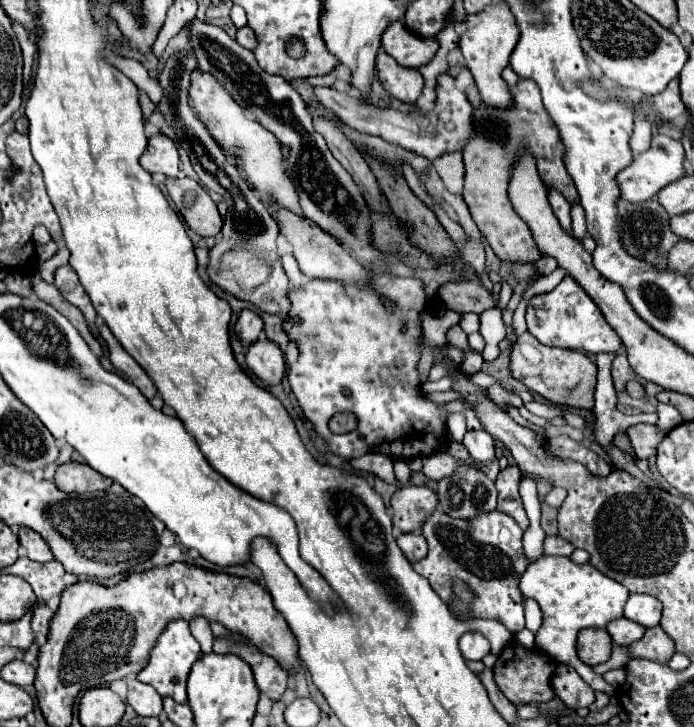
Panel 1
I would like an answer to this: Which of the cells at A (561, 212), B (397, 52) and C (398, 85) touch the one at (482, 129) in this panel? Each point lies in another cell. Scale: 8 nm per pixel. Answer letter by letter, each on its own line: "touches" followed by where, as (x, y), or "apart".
A: touches (560, 193)
B: apart
C: apart

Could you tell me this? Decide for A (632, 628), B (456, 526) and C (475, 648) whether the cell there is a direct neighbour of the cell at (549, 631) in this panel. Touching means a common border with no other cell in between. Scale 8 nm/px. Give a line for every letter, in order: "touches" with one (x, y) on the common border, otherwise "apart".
A: touches (613, 620)
B: touches (519, 580)
C: apart

